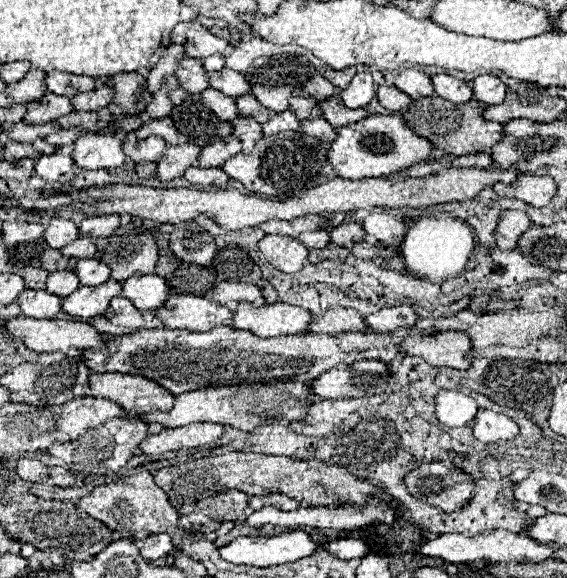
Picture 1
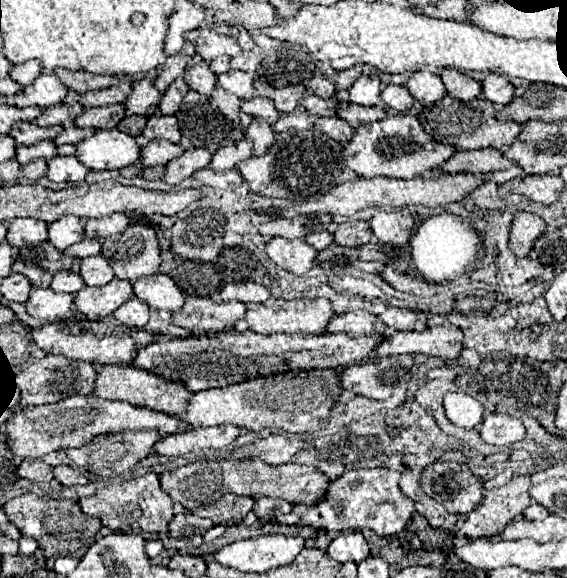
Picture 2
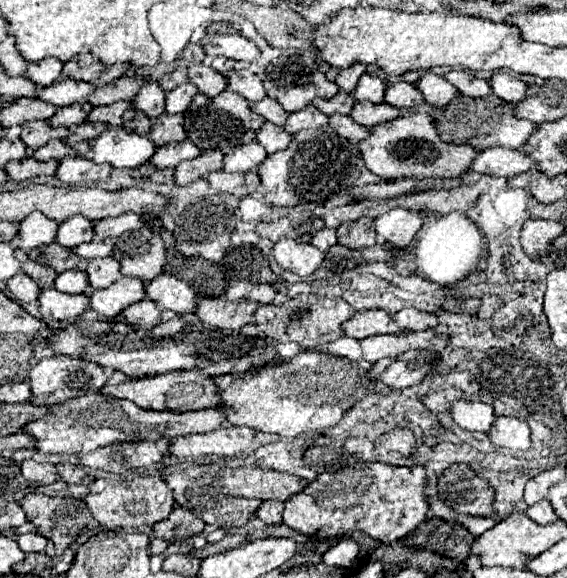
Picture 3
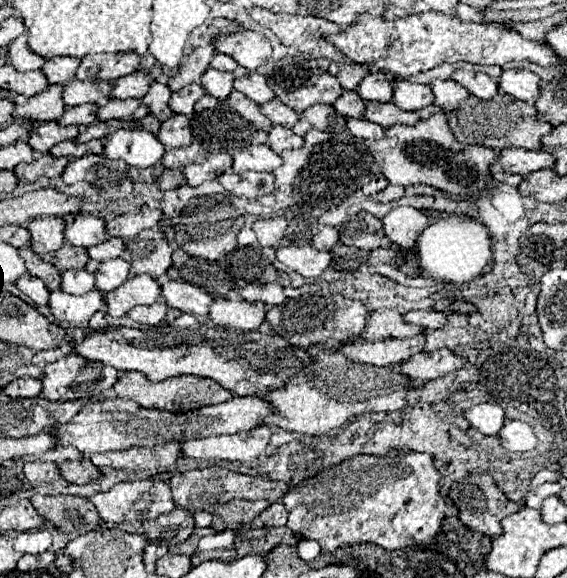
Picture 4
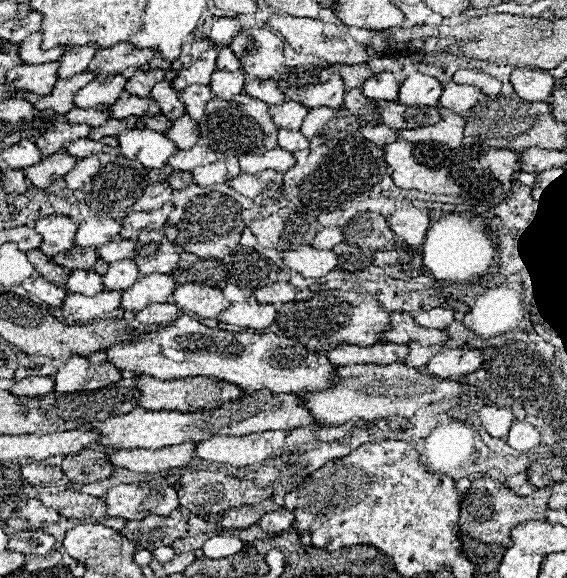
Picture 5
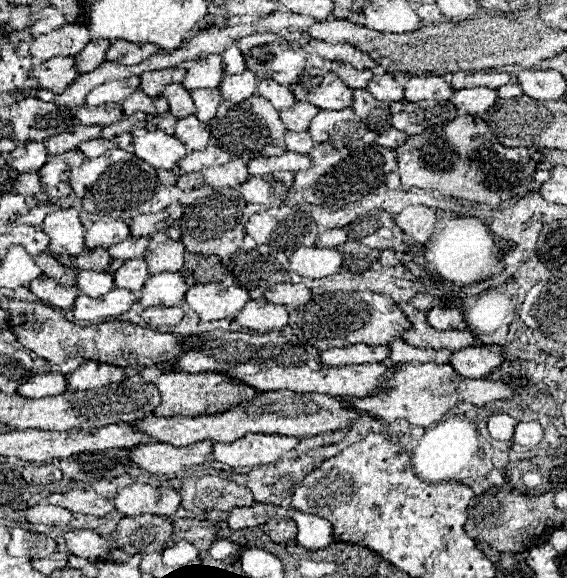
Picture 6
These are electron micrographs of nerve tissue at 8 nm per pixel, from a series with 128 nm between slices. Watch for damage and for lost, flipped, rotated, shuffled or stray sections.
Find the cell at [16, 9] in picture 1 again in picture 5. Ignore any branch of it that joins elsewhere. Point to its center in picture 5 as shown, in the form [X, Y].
[101, 0]

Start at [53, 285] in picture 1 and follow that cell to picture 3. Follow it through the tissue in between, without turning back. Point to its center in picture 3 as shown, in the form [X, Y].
[73, 282]

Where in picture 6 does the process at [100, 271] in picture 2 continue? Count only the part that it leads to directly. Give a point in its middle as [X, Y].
[132, 275]

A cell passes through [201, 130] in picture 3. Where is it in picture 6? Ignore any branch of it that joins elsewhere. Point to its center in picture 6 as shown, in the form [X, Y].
[248, 130]

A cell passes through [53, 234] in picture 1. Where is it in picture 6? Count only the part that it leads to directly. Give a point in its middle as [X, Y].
[102, 235]

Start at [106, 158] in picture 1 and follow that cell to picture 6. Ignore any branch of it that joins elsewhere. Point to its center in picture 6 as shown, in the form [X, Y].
[162, 152]

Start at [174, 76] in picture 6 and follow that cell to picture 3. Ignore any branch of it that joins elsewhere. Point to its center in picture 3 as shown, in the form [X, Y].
[125, 89]

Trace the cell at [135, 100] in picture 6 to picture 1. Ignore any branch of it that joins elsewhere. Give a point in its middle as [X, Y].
[93, 122]

